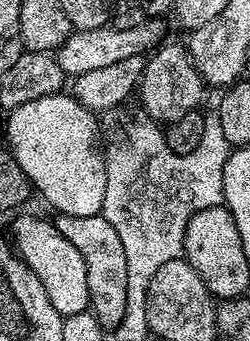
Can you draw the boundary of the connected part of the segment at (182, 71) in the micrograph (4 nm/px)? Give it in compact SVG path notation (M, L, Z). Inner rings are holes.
M166 44L156 47L146 57L137 89L137 100L139 96L143 103L142 115L163 126L177 122L177 118L184 114L196 111L205 100L205 81L192 65L190 51L184 45L182 48L179 44Z

